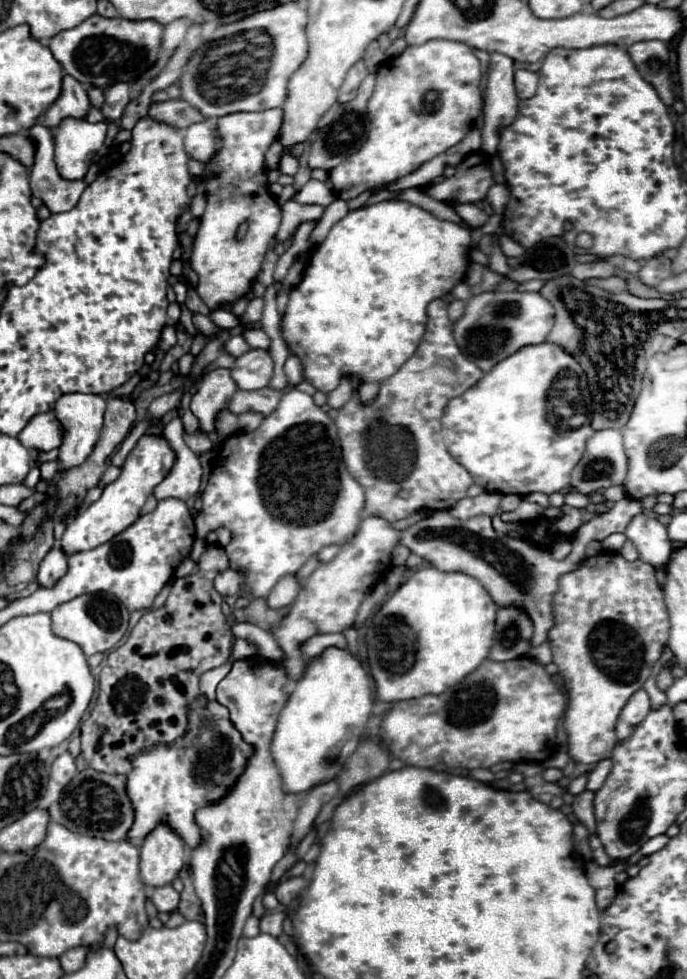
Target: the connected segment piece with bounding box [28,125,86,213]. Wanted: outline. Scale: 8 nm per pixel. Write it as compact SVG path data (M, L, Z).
M34 125L28 129L28 135L36 141L36 163L30 169L32 195L42 199L52 213L70 211L78 203L86 183L66 181L58 175L54 163L54 139L50 129Z

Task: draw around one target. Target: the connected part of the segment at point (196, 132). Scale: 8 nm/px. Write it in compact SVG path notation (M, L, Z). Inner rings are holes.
M200 121L184 129L186 153L202 163L208 163L216 153L216 131L208 121Z

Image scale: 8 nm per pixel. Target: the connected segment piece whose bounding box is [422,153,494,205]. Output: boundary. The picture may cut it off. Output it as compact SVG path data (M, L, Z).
M482 153L468 155L458 167L454 177L444 179L442 183L430 183L422 191L446 205L454 203L476 203L486 197L488 189L494 185L490 165Z

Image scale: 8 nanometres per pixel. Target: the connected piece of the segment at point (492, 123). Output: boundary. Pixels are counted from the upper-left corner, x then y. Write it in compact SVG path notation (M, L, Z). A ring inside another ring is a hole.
M490 53L486 79L482 147L486 155L494 155L500 129L510 125L518 113L518 95L514 91L514 61L502 53Z

